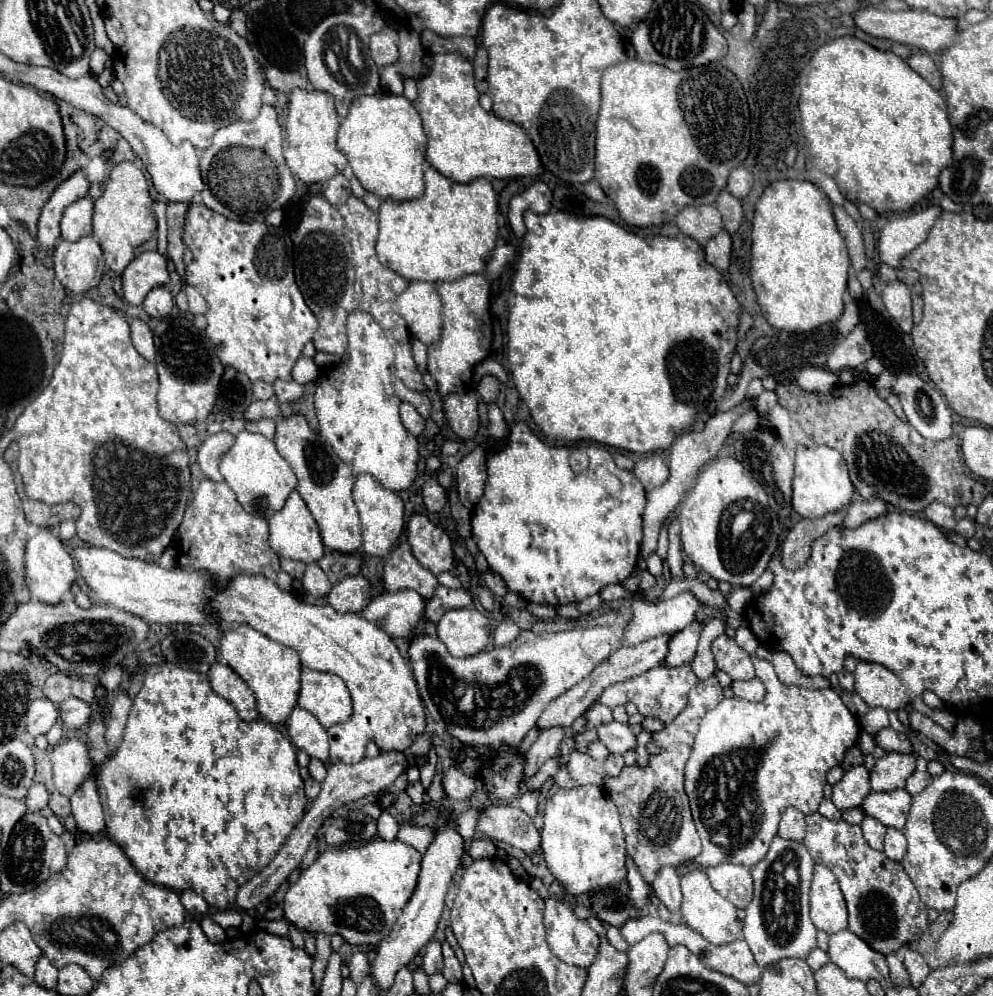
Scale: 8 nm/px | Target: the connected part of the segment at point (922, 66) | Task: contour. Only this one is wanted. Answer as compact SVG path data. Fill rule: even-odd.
M912 54L906 62L908 62L908 66L910 66L914 72L918 72L932 88L936 88L936 90L942 88L940 72L938 72L934 60L932 60L928 54Z

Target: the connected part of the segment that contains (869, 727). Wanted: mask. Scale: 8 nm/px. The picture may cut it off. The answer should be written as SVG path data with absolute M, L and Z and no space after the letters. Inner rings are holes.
M872 708L866 716L860 718L860 726L868 734L876 734L878 730L888 726L888 712L884 708Z

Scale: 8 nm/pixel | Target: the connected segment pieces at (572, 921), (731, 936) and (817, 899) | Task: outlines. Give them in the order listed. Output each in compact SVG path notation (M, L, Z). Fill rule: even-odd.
M545 900L544 926L550 950L566 964L588 968L600 946L598 934L562 902Z
M694 868L686 872L680 878L680 888L682 888L682 904L680 904L680 914L684 922L696 930L700 936L704 936L712 944L728 944L736 940L742 934L742 924L736 920L736 908L732 902L722 898L710 884L708 876L704 870Z
M824 864L814 866L810 886L810 918L818 930L834 934L848 926L846 902L832 870Z

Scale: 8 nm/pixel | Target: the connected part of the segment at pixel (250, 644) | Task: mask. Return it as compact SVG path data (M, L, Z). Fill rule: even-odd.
M240 624L224 632L218 654L220 654L220 662L228 664L234 672L238 672L242 680L252 688L260 716L270 724L284 724L296 706L298 690L300 690L302 664L296 650L266 638L264 634L256 632L246 624Z

